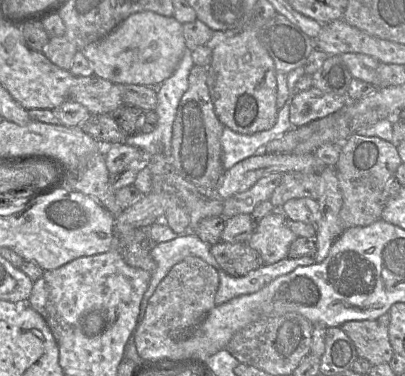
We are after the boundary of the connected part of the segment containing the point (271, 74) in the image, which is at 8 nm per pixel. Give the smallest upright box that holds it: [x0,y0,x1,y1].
[206,29,276,135]

